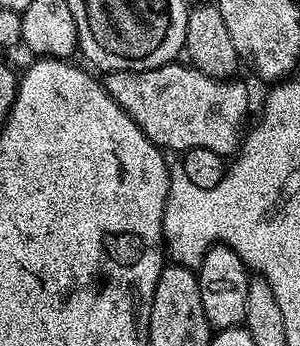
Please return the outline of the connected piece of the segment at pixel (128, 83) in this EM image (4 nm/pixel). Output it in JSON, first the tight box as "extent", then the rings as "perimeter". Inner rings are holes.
{"extent":[105,61,251,157],"perimeter":[[[176,61],[174,63],[161,65],[157,69],[145,69],[144,71],[108,71],[105,75],[105,86],[109,97],[113,97],[113,101],[117,101],[117,105],[121,105],[121,109],[125,109],[125,113],[129,113],[129,117],[133,117],[133,121],[143,130],[145,137],[149,137],[149,141],[156,143],[160,149],[166,149],[168,152],[170,152],[169,150],[176,151],[176,153],[182,153],[189,149],[213,149],[213,153],[224,157],[231,157],[240,150],[241,136],[245,131],[243,122],[246,121],[247,110],[251,107],[251,95],[247,92],[246,85],[238,83],[237,80],[238,78],[235,77],[230,79],[214,79],[205,73],[201,73],[197,68],[188,65],[186,62]]]}

